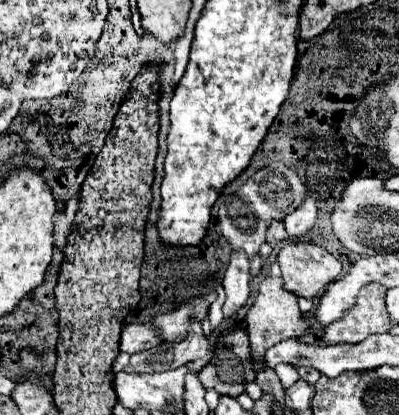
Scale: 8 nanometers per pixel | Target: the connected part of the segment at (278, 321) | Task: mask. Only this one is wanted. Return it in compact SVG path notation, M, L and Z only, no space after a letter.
M267 277L259 285L259 295L257 295L255 305L247 311L247 335L249 335L249 343L251 343L251 353L261 353L263 349L269 349L271 345L275 345L283 339L301 337L301 335L309 335L309 333L313 333L313 331L297 305L297 297L285 289L281 279Z

